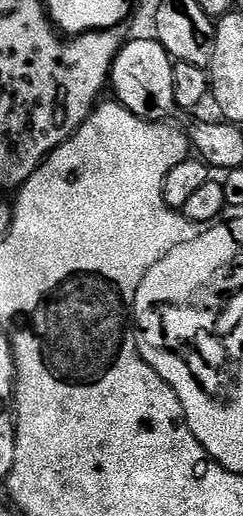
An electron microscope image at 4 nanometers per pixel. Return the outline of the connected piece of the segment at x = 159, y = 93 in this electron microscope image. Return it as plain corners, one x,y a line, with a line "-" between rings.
155,37
133,39
124,42
113,60
110,88
121,106
149,122
166,122
177,106
174,93
174,60

